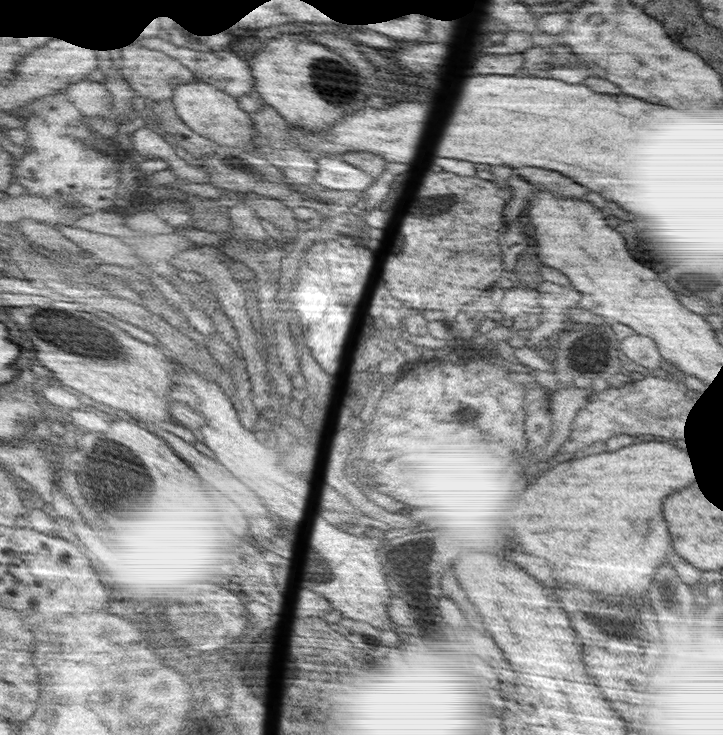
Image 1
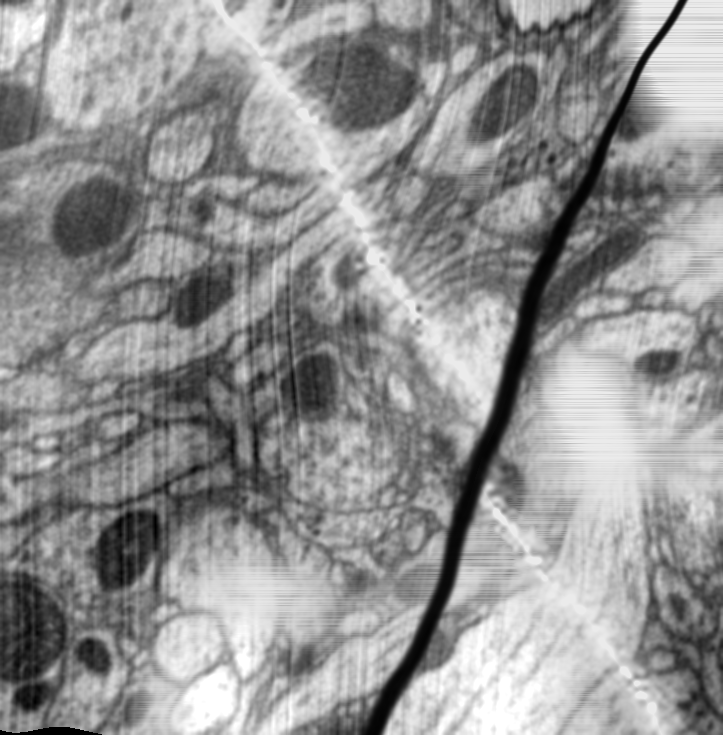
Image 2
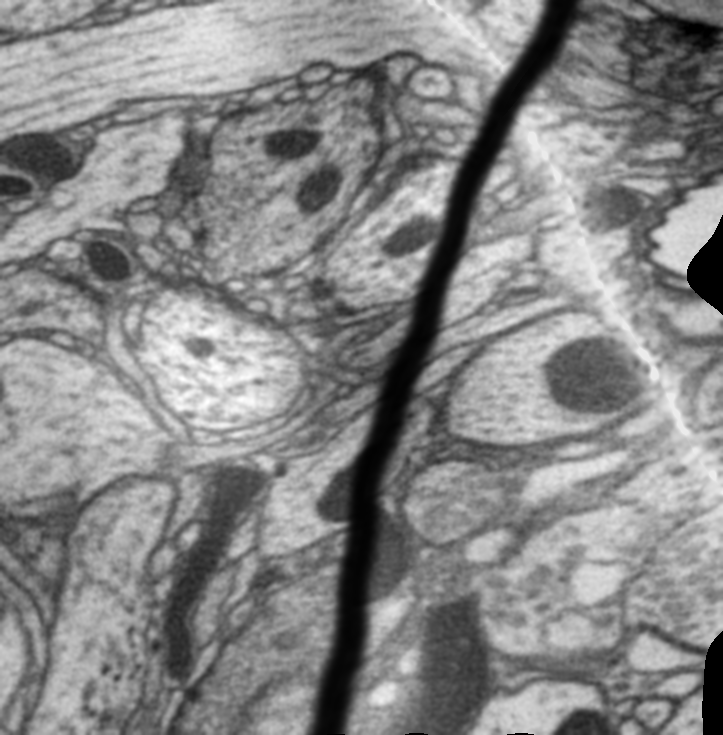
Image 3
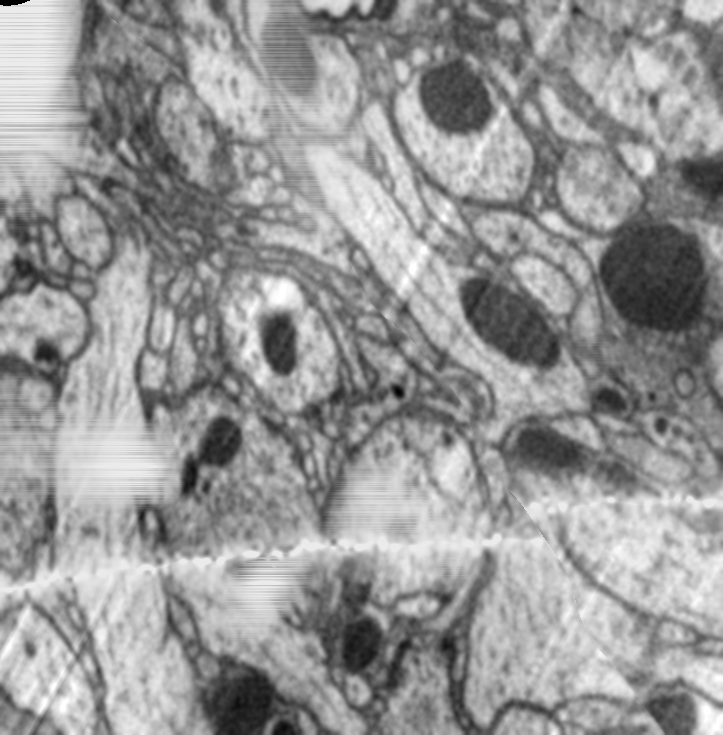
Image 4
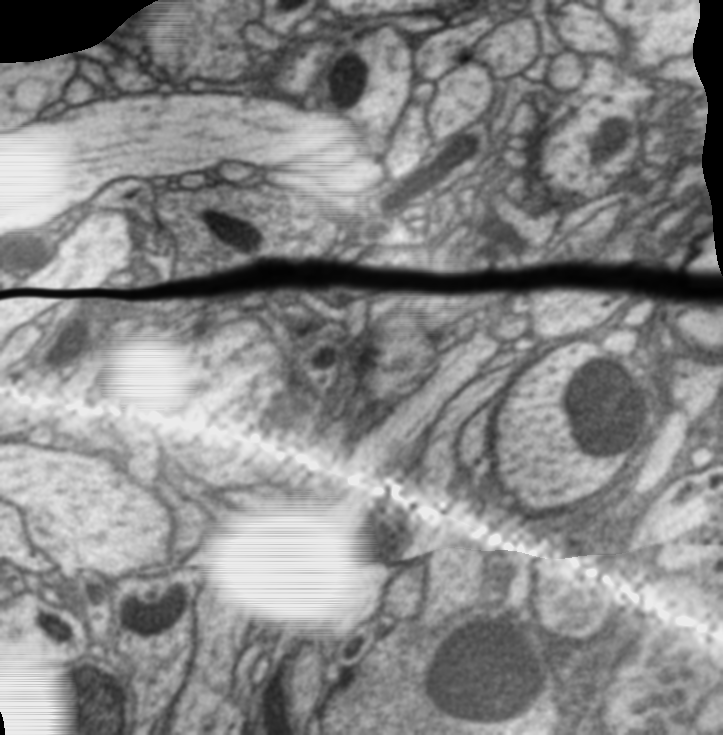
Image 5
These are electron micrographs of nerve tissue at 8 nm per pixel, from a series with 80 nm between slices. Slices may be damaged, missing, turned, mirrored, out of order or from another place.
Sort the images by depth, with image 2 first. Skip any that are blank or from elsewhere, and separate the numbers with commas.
2, 5, 1, 3, 4

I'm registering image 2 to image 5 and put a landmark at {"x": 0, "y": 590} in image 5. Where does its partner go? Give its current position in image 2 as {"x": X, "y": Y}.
{"x": 135, "y": 696}

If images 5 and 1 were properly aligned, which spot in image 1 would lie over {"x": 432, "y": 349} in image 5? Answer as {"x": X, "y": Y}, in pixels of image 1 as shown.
{"x": 276, "y": 449}

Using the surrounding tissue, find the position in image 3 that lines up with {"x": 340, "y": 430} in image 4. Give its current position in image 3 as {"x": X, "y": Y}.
{"x": 302, "y": 313}

